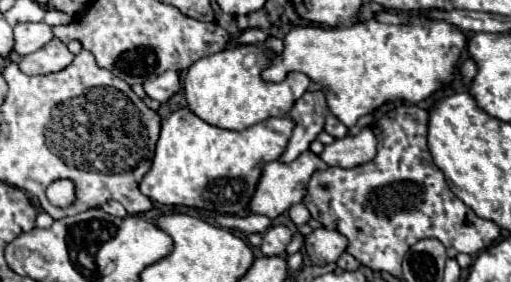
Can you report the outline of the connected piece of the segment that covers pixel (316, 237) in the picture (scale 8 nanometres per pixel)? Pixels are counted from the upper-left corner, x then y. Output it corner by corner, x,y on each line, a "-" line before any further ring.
325,227
313,229
309,235
303,237
303,241
307,247
307,257
313,265
335,263
347,247
347,239
341,233
329,231

